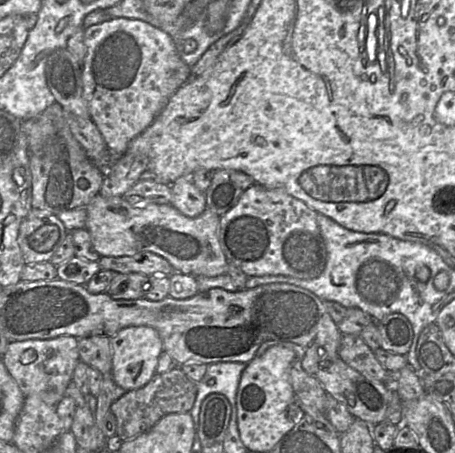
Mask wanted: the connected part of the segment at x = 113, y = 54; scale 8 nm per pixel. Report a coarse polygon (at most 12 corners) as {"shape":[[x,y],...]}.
{"shape":[[84,29],[83,98],[121,157],[190,78],[167,33]]}

